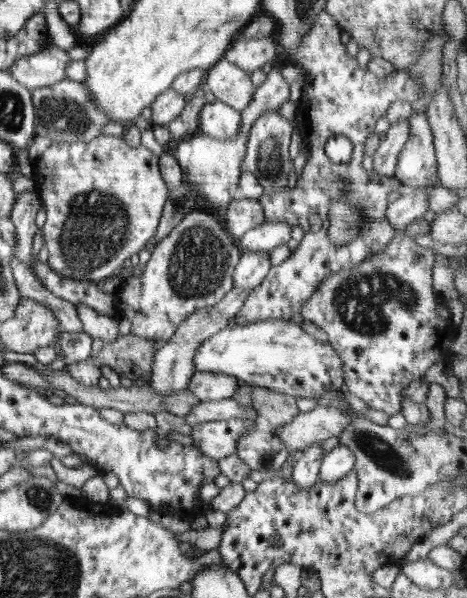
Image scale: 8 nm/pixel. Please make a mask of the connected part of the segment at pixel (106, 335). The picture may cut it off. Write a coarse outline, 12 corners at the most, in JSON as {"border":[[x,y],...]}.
{"border":[[75,305],[85,332],[105,344],[118,336],[118,319]]}

